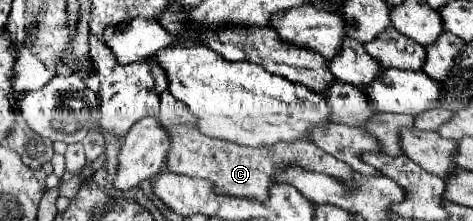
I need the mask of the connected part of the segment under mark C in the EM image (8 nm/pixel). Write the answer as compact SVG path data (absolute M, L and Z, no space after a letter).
M168 91L160 95L160 113L156 119L170 135L170 151L166 155L168 171L208 179L212 187L224 195L238 195L238 197L264 201L268 197L270 185L274 185L272 173L282 171L294 163L308 171L326 173L338 179L348 179L352 175L352 169L346 163L340 163L338 159L324 153L310 141L276 143L274 147L244 147L238 143L228 143L228 141L200 135L200 131L194 127L194 117L188 113L184 103L176 101Z

